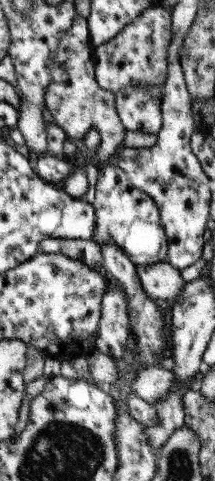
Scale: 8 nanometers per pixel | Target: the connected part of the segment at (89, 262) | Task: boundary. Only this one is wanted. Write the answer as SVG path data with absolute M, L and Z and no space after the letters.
M48 238L39 241L38 250L45 254L63 254L83 262L89 268L97 268L102 264L100 246L92 240Z

